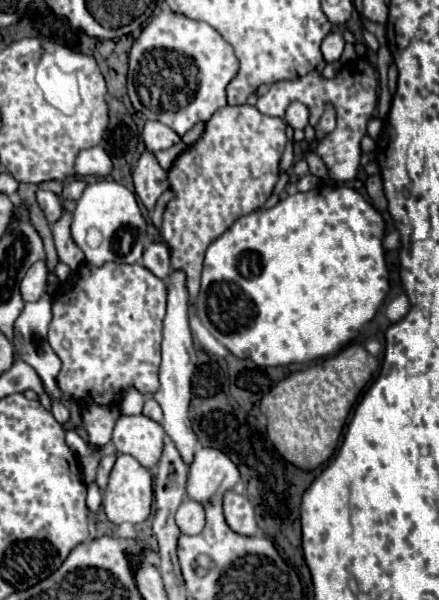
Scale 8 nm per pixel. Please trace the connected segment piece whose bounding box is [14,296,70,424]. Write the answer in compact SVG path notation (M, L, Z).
M44 296L40 298L40 302L28 302L22 310L22 314L18 316L18 320L14 322L14 348L18 350L20 358L30 364L36 374L40 376L42 384L44 384L44 392L50 396L52 400L52 416L64 424L68 418L70 418L70 412L68 408L62 404L62 392L58 388L58 382L56 382L56 376L60 372L60 358L56 356L56 352L50 348L48 344L48 326L50 326L50 320L52 320L52 306L50 306L50 298Z

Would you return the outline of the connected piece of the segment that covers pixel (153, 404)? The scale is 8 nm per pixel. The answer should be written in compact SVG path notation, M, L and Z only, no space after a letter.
M146 400L142 414L148 416L148 418L152 418L152 420L156 420L156 422L162 420L162 410L160 410L160 404L156 400Z

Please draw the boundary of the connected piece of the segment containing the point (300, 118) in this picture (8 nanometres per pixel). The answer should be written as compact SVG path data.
M292 102L284 114L286 124L290 124L292 128L306 128L308 126L308 118L310 118L310 110L302 104L302 102Z

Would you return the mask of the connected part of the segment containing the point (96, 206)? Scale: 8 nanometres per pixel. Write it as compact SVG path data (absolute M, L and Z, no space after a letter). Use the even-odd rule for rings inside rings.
M98 180L88 184L84 194L78 198L72 212L72 238L84 252L92 266L104 266L106 262L134 264L140 260L146 240L146 222L142 218L136 196L114 180Z

